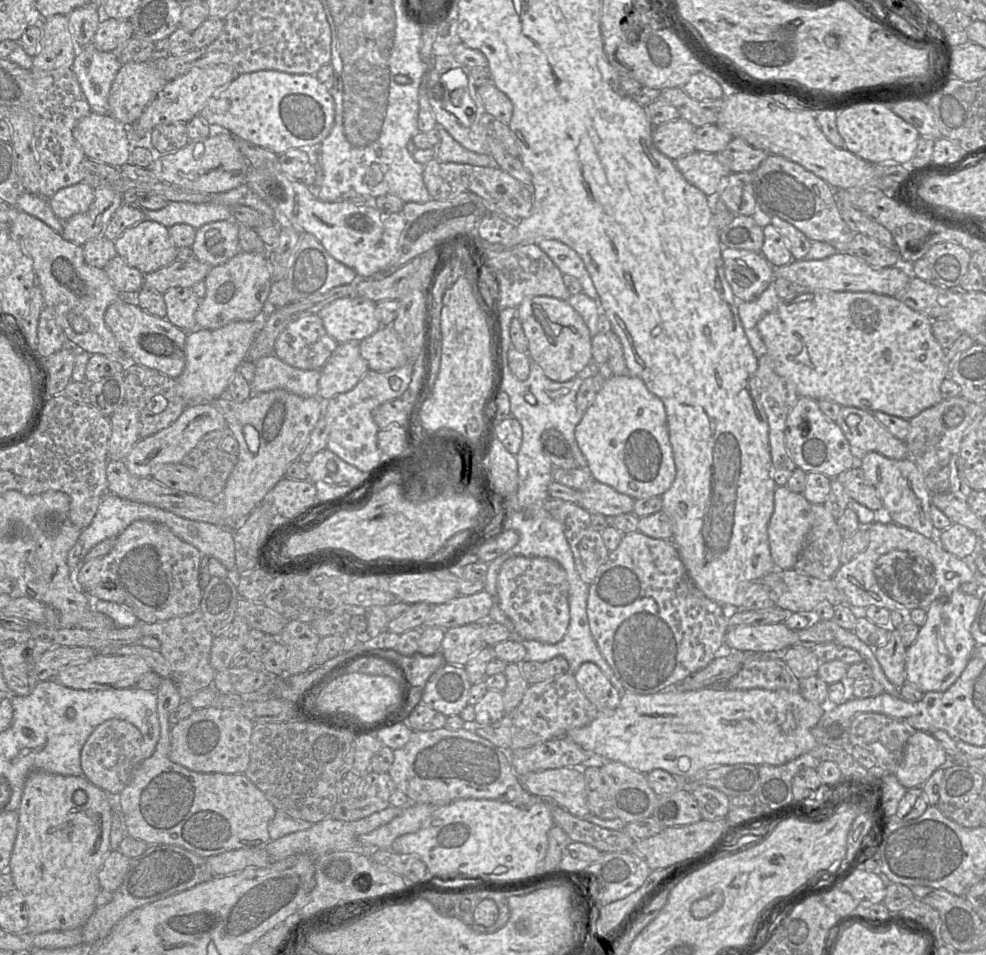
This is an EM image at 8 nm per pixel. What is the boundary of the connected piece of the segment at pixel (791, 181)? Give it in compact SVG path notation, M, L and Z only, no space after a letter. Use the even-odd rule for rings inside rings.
M769 154L753 173L758 214L766 219L777 216L800 230L812 242L827 242L838 252L848 251L854 232L844 222L835 190L800 164Z

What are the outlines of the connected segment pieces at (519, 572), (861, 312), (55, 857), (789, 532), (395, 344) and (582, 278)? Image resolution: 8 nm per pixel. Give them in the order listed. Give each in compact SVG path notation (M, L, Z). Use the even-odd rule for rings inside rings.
M515 556L501 566L497 592L501 610L511 619L517 632L527 640L555 644L564 637L569 622L569 582L567 573L547 557Z
M802 291L792 300L782 300L776 309L758 322L760 336L766 346L766 354L772 361L775 372L792 382L800 397L829 400L841 407L856 407L868 412L880 411L903 419L911 419L923 410L943 400L940 386L949 377L950 363L944 350L932 333L932 322L927 315L915 311L895 297L872 292Z
M34 770L28 775L18 808L19 820L17 836L7 869L7 871L9 871L12 875L14 887L17 888L22 894L28 907L27 932L30 932L31 934L38 934L48 931L75 929L82 926L96 909L95 898L101 890L98 880L98 872L103 861L105 860L105 857L109 851L111 851L110 830L112 825L114 799L115 798L112 798L105 791L89 782L84 775L64 776L48 773L42 770Z
M777 486L774 494L774 511L768 524L770 553L777 569L793 569L805 545L812 523L811 503L802 493Z
M381 327L359 343L360 354L370 370L388 372L407 363L406 348L391 327Z
M542 239L537 242L539 248L559 268L562 274L576 277L582 287L582 293L599 303L599 295L581 257L568 245L556 239Z

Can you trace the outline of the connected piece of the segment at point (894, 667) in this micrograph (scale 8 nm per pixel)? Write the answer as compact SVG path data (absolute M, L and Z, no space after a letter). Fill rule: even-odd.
M891 628L888 642L874 649L874 655L887 679L900 688L906 683L905 654L901 628Z

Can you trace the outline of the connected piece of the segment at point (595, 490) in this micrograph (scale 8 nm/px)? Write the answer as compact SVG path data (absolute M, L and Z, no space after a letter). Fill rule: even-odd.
M594 481L578 491L581 491L580 506L590 514L616 517L633 512L635 499L606 484Z

